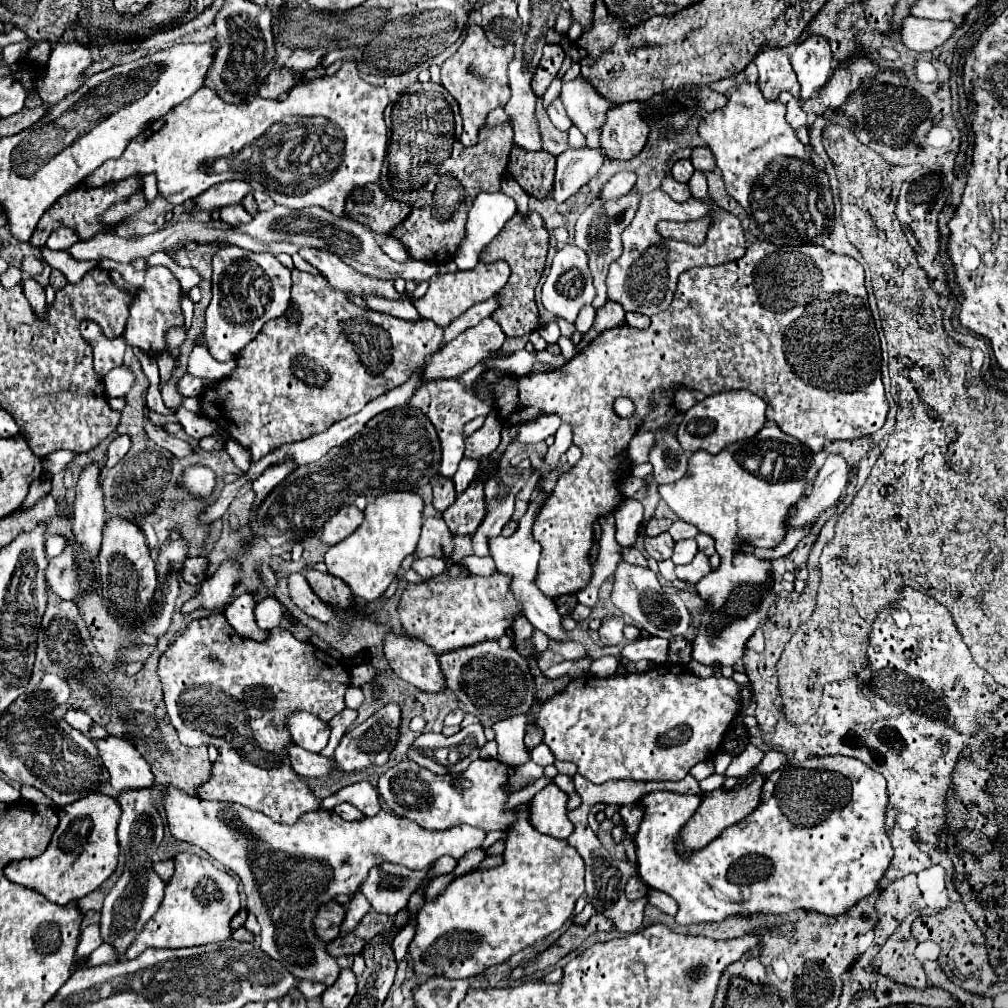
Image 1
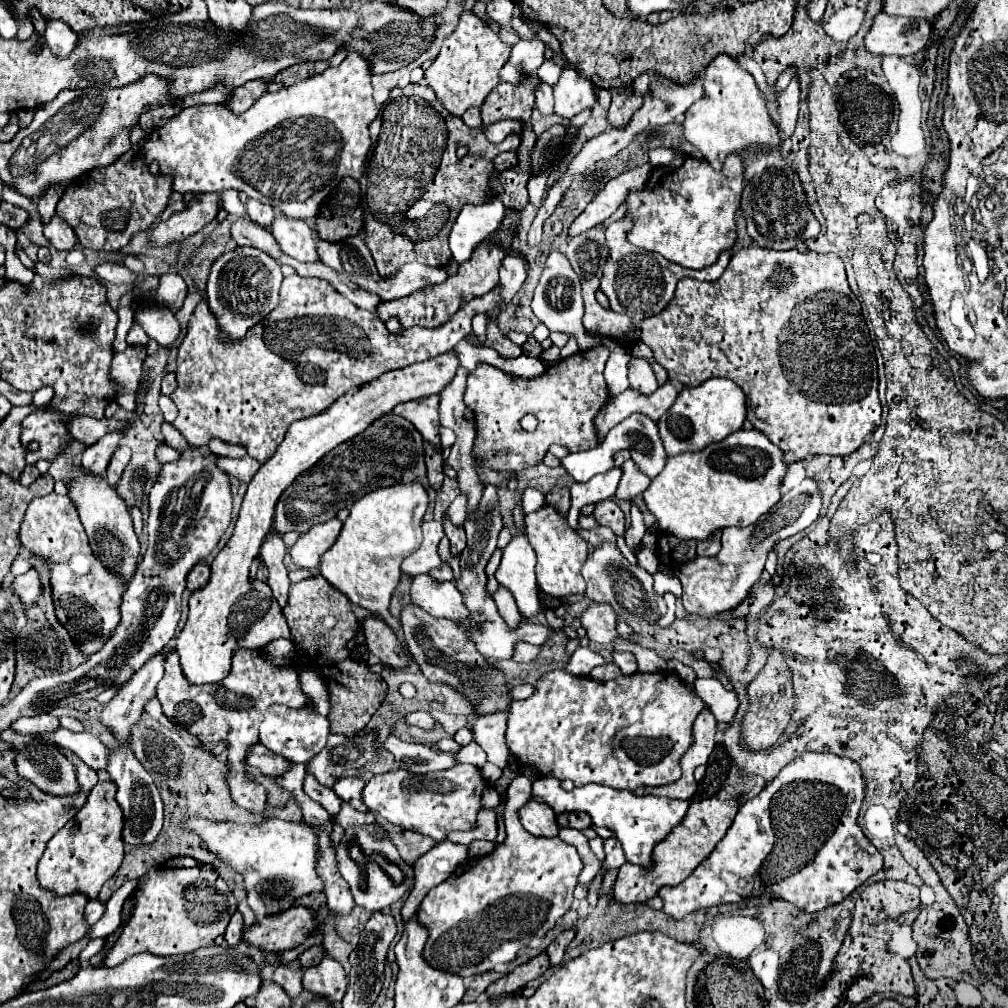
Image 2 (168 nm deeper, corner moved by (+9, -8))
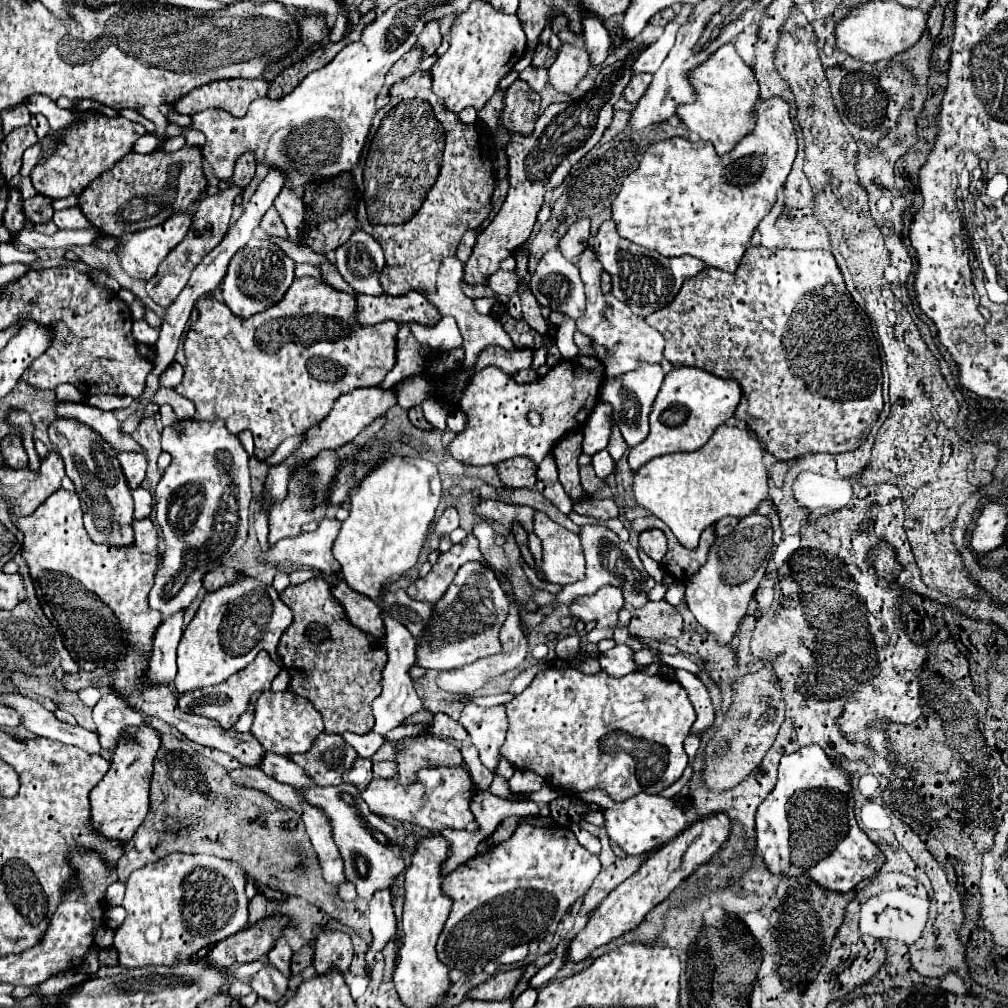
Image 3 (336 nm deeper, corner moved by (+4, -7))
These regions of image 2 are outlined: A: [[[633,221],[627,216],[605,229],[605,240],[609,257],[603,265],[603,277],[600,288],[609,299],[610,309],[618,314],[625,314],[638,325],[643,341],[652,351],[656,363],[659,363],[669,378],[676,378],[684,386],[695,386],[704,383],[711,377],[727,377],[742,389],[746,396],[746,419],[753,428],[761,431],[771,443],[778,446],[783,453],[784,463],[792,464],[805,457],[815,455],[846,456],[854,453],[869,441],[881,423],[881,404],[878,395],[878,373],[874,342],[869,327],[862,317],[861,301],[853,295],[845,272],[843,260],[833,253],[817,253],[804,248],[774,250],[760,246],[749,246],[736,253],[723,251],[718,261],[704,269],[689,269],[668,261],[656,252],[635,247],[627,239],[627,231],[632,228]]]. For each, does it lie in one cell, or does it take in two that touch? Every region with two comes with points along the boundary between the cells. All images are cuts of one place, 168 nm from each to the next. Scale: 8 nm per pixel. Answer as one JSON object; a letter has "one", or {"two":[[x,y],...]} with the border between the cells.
{"A":{"two":[[732,253],[720,276],[714,280],[683,278],[664,308],[644,317],[638,324]]}}

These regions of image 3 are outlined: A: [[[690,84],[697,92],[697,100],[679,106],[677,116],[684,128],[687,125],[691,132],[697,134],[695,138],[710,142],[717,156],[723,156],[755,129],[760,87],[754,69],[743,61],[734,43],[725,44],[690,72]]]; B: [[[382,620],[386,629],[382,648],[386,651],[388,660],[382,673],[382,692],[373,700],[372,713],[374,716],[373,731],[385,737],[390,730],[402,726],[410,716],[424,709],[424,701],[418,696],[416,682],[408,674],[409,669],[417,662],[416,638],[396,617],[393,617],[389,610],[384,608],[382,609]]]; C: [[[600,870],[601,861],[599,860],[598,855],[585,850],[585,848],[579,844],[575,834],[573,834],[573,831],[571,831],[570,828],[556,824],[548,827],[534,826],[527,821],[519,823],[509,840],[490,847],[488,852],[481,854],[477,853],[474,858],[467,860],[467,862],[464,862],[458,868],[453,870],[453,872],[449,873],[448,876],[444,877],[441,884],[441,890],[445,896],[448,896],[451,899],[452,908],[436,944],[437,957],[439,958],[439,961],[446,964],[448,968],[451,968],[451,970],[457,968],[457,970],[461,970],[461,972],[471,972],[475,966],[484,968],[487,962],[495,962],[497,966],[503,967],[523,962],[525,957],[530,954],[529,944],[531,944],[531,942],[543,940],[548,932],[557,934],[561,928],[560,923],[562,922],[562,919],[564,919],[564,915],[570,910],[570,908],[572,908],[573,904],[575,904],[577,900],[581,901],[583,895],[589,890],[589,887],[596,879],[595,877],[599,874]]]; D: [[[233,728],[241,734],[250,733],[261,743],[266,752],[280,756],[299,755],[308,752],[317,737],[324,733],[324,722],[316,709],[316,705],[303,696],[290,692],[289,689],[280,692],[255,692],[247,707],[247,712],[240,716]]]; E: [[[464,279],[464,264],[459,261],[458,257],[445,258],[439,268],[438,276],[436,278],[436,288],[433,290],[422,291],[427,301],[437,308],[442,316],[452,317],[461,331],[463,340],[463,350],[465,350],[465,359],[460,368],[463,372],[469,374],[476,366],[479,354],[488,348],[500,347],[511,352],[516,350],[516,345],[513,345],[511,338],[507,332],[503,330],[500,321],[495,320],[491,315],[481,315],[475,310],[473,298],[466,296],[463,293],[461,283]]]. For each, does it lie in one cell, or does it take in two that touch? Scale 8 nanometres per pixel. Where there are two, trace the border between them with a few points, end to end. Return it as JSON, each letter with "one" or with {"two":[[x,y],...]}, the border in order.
{"A":"one","B":"one","C":"one","D":{"two":[[262,694],[254,702],[254,714],[249,729],[250,732]]},"E":"one"}

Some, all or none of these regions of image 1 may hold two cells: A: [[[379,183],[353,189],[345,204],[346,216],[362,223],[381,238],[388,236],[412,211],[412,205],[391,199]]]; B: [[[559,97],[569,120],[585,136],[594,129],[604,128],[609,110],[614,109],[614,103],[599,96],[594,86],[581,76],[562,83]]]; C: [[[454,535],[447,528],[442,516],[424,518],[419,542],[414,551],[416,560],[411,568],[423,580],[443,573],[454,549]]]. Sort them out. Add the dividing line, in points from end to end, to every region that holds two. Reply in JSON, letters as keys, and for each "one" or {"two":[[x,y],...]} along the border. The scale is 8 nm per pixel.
{"A":"one","B":"one","C":{"two":[[416,558],[439,556],[447,560]]}}

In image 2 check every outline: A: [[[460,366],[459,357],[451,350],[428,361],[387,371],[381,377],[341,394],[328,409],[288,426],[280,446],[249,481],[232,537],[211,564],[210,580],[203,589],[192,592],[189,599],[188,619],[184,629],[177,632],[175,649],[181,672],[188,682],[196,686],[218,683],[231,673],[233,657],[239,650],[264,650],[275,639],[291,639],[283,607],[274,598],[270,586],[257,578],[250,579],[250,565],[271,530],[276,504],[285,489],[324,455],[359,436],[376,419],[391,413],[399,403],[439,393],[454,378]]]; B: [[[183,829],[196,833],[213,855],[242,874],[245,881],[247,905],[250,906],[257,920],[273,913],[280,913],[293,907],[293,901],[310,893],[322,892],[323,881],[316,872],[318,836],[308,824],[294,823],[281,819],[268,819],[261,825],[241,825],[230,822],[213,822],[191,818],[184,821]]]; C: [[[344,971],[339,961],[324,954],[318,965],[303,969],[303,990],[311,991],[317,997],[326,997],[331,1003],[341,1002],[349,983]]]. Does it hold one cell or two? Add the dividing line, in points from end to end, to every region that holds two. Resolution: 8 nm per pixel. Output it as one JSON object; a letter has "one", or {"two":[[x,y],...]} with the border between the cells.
{"A":"one","B":"one","C":"one"}

